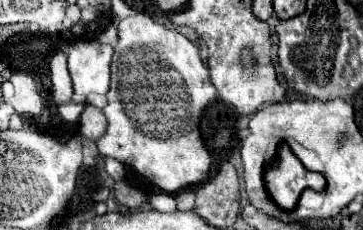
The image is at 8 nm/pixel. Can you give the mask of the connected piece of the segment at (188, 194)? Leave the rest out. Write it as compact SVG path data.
M184 189L176 195L176 201L178 201L178 209L180 211L188 211L188 209L194 209L194 189Z

